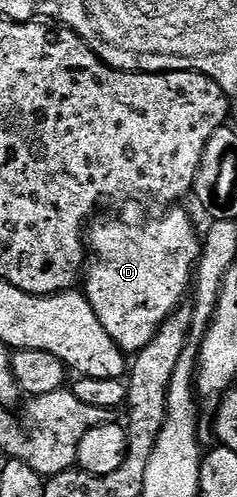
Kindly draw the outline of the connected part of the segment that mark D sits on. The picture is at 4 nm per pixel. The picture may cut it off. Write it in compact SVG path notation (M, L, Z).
M170 208L167 214L146 222L143 226L125 226L122 222L89 223L84 234L84 246L88 251L88 265L84 270L84 293L90 302L92 312L96 312L96 320L112 336L112 340L122 349L123 355L134 356L145 348L156 336L161 325L178 306L183 304L195 277L199 254L202 250L200 230L182 210Z

